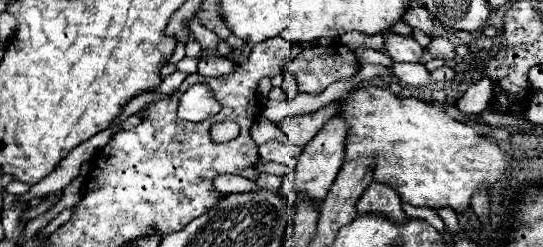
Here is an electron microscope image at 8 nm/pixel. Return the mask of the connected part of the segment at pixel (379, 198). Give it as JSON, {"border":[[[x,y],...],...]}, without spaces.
{"border":[[[373,182],[365,190],[361,200],[357,202],[357,210],[359,210],[359,214],[387,216],[395,224],[407,222],[407,216],[401,210],[401,198],[397,196],[397,192],[385,184],[379,184],[379,182]]]}

